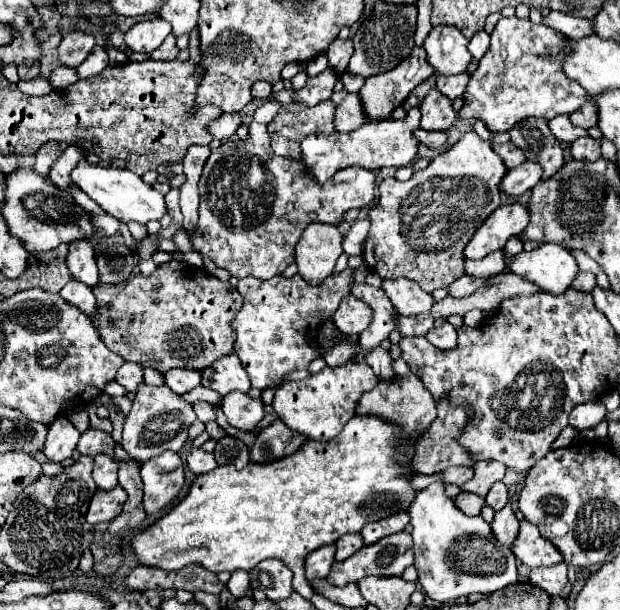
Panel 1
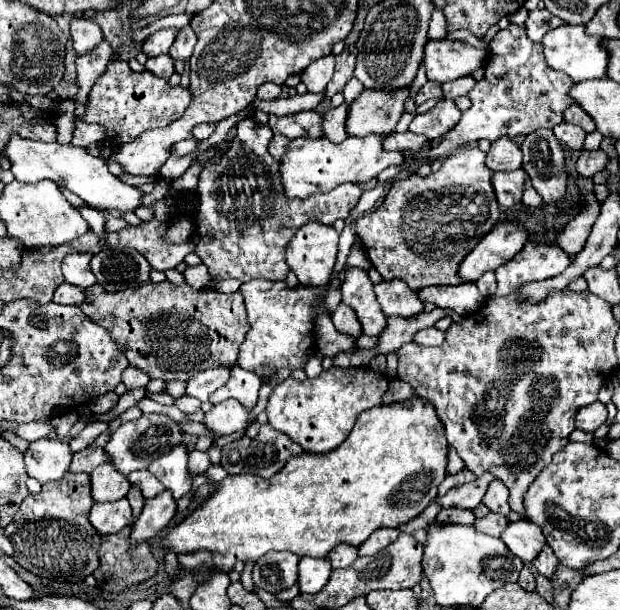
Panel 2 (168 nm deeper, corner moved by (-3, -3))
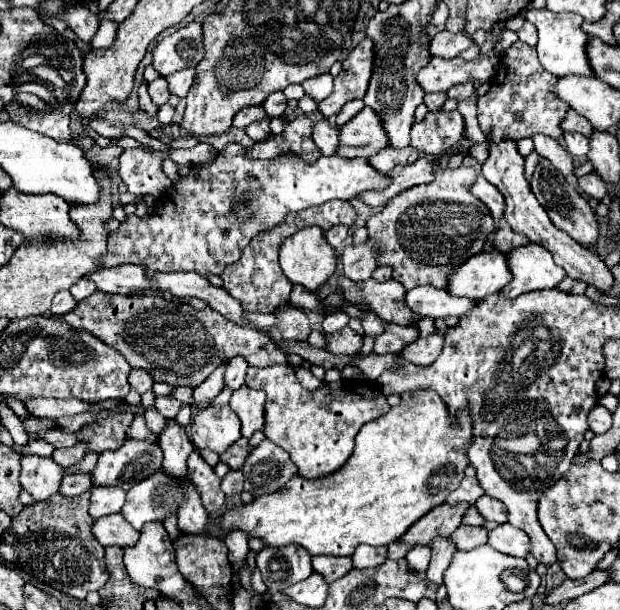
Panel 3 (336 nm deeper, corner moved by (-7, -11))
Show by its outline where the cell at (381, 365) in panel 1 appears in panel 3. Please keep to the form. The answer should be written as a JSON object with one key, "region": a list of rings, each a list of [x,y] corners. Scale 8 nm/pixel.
{"region":[[[337,311],[324,318],[323,329],[327,334],[337,332],[347,326],[349,320],[350,316],[345,311]]]}

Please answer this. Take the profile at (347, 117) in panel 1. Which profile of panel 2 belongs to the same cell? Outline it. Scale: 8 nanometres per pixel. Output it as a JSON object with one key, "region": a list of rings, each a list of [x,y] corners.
{"region":[[[343,103],[339,107],[333,107],[325,113],[325,121],[323,121],[323,133],[329,141],[333,143],[343,143],[349,133],[345,129],[345,123],[347,123],[347,111],[349,111],[349,105]]]}

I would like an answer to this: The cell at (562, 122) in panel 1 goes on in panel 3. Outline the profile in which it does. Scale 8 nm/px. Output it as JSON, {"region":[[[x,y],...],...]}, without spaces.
{"region":[[[563,133],[563,139],[565,139],[565,145],[567,145],[567,151],[573,155],[573,157],[585,157],[587,151],[589,151],[589,139],[581,133]]]}

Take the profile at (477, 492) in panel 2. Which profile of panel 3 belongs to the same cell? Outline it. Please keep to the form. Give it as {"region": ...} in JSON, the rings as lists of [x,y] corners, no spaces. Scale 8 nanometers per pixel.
{"region":[[[443,503],[441,507],[429,511],[429,515],[425,515],[425,519],[419,519],[407,531],[407,535],[401,537],[401,541],[409,543],[409,545],[427,545],[435,537],[441,537],[441,535],[449,537],[461,525],[461,517],[467,509],[469,509],[467,503],[461,503],[461,505]]]}

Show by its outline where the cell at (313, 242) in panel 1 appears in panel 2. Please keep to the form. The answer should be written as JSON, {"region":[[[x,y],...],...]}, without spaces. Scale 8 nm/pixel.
{"region":[[[305,223],[287,245],[287,263],[301,285],[327,285],[337,261],[339,233],[331,225]]]}

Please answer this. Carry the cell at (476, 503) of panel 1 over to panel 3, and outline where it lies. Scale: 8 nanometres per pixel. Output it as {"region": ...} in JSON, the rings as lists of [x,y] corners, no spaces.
{"region":[[[439,537],[431,543],[431,563],[429,563],[429,569],[427,569],[427,581],[429,583],[435,583],[437,587],[443,585],[443,573],[447,571],[449,563],[451,563],[451,557],[453,557],[453,543],[445,537]]]}

